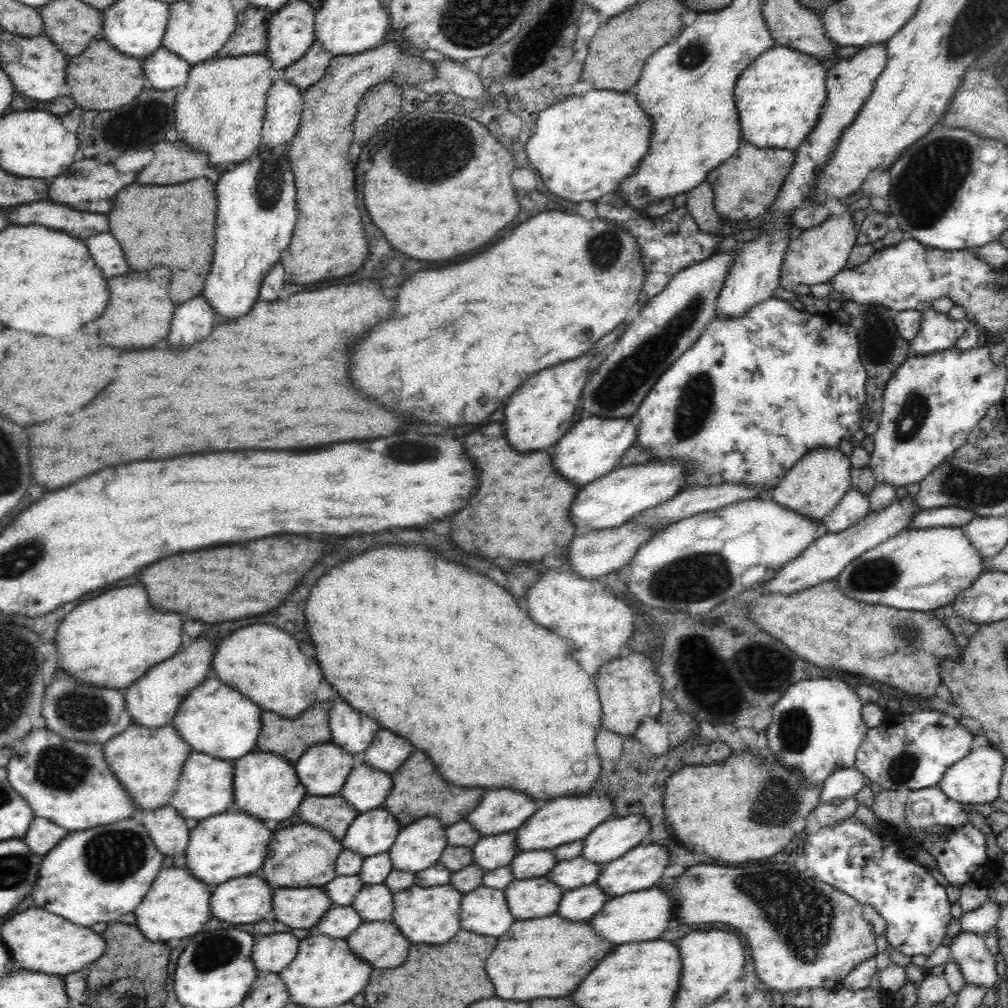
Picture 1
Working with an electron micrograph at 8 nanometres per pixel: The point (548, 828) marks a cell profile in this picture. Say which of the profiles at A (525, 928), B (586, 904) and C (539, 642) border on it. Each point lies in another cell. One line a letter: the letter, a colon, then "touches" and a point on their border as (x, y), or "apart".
A: apart
B: apart
C: touches (568, 795)

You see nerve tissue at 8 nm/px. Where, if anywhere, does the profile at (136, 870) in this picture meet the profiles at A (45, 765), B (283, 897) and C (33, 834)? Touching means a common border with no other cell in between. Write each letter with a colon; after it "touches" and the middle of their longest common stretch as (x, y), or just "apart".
A: touches (100, 824)
B: apart
C: touches (55, 844)

